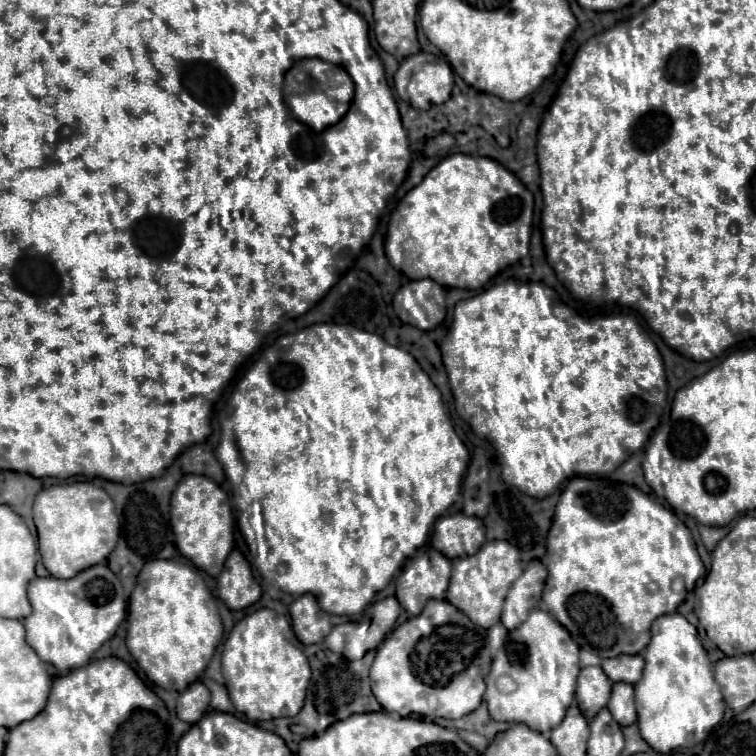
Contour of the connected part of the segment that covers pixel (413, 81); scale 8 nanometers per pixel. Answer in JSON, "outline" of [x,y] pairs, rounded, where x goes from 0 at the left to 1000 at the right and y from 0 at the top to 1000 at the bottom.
{"outline":[[[546,71],[536,77],[522,95],[522,119],[528,130],[541,135],[549,146],[567,146],[594,132],[599,93],[591,79],[575,71]]]}

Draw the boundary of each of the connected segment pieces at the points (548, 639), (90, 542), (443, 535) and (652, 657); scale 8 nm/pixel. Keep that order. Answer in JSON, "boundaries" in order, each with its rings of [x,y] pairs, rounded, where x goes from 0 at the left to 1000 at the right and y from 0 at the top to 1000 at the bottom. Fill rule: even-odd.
{"boundaries":[[[[708,804],[684,833],[673,836],[668,854],[652,870],[649,889],[642,897],[647,944],[660,955],[689,955],[724,971],[742,958],[755,934],[766,886],[766,854],[726,810]],[[668,894],[681,902],[679,915],[668,915]]],[[[97,638],[97,640],[75,640],[54,648],[44,664],[44,688],[52,706],[52,730],[60,751],[70,765],[97,765],[107,754],[118,749],[142,743],[142,735],[155,722],[157,712],[157,688],[152,680],[152,667],[144,653],[120,640],[120,638]]],[[[597,680],[578,688],[570,722],[591,738],[628,733],[642,717],[642,693],[636,685]]],[[[901,812],[872,815],[861,825],[861,849],[851,862],[851,897],[840,905],[843,960],[866,995],[914,989],[954,955],[959,926],[943,894],[943,878],[922,844],[922,831]]]]}

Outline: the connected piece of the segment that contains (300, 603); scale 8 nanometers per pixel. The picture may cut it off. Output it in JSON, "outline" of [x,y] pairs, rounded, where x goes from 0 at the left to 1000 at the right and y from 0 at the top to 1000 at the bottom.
{"outline":[[[411,786],[396,788],[382,802],[388,836],[401,852],[419,852],[438,836],[435,812],[430,812]]]}

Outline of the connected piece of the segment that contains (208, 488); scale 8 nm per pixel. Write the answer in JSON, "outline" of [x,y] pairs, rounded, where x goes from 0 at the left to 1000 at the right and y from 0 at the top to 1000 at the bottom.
{"outline":[[[245,630],[226,656],[226,696],[237,730],[276,762],[290,762],[308,725],[308,675],[300,653],[274,630]]]}

